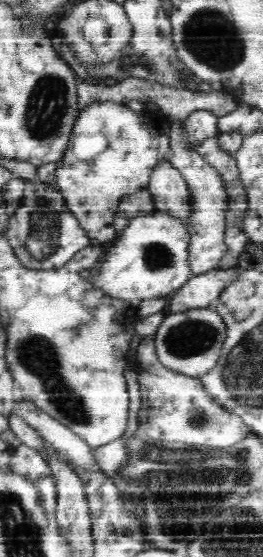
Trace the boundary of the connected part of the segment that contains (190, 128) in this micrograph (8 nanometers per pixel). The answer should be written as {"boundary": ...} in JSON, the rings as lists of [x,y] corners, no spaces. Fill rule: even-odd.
{"boundary":[[[201,110],[190,113],[182,122],[182,135],[185,148],[193,150],[207,139],[220,137],[218,117],[211,112]]]}

